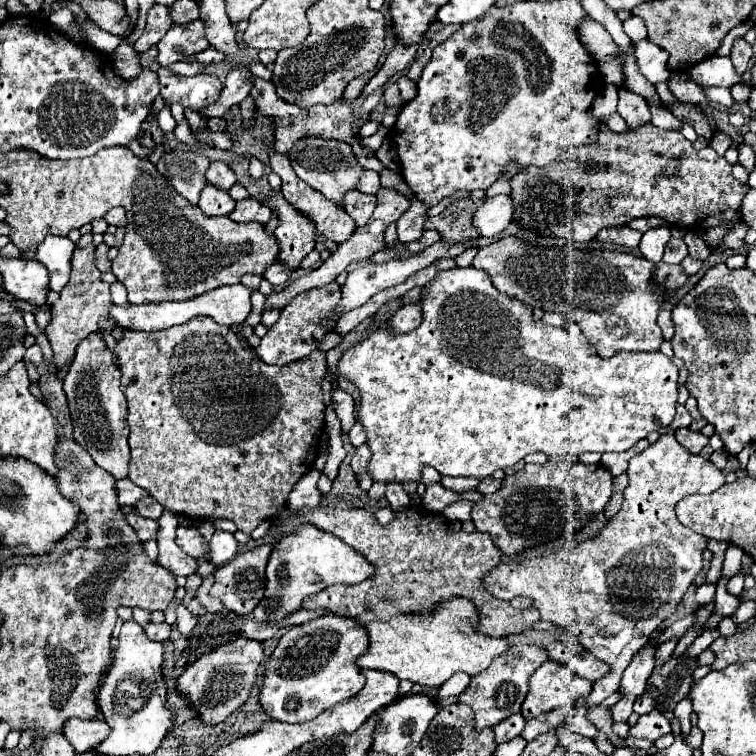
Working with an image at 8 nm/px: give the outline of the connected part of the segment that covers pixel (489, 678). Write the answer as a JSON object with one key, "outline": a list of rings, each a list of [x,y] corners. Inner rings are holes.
{"outline":[[[513,645],[505,653],[497,655],[493,659],[493,663],[485,671],[473,675],[467,689],[461,695],[457,695],[457,701],[465,703],[465,705],[469,705],[473,709],[473,713],[475,713],[475,729],[481,731],[485,727],[495,727],[497,723],[511,717],[513,713],[519,713],[521,705],[525,701],[527,689],[529,689],[529,677],[547,659],[549,657],[547,657],[545,649],[541,649],[541,647]]]}

